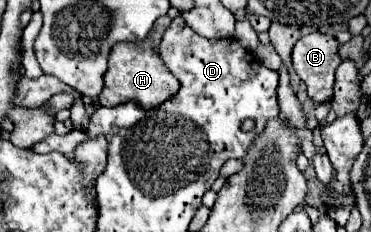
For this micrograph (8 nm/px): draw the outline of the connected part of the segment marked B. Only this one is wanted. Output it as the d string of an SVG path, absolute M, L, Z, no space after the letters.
M307 34L293 48L293 68L307 86L313 102L329 102L333 98L335 68L341 64L337 40L327 34Z

